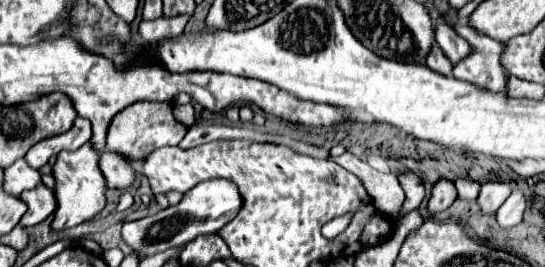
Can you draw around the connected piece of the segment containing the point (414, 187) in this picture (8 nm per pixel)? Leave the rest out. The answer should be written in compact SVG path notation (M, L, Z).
M402 170L402 172L398 172L396 176L398 176L400 184L402 184L402 190L404 190L404 194L406 194L406 200L404 200L404 204L402 204L400 214L392 216L392 226L394 226L394 228L396 228L396 224L398 224L398 218L400 218L404 212L416 210L416 208L420 206L420 202L424 200L424 186L422 186L422 180L420 180L414 172Z

